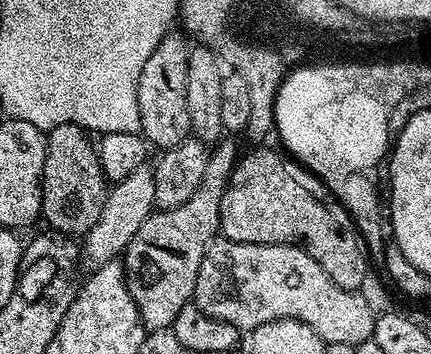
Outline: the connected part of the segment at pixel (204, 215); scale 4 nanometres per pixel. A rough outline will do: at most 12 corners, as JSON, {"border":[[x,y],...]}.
{"border":[[214,143],[197,192],[156,209],[121,255],[148,331],[174,327],[219,234],[241,157]]}

